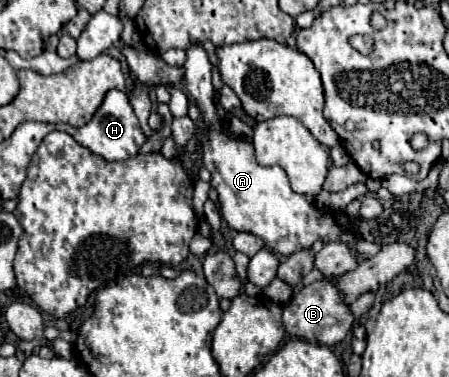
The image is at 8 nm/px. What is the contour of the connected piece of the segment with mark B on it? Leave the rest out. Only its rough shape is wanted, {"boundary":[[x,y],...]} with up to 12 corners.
{"boundary":[[318,279],[284,307],[290,337],[336,345],[354,317]]}

